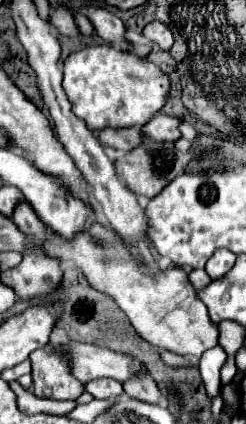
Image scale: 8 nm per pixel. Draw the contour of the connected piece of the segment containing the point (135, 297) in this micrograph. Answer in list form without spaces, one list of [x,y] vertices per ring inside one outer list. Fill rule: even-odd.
[[[92,222],[90,228],[76,234],[72,242],[48,230],[44,250],[48,250],[52,258],[74,262],[90,286],[102,294],[110,294],[110,298],[128,316],[134,330],[152,346],[176,352],[180,356],[200,358],[204,350],[218,344],[218,326],[210,320],[200,298],[196,298],[196,288],[190,284],[188,274],[178,266],[158,272],[150,272],[148,266],[140,266],[140,262],[132,258],[132,250],[120,242],[120,234],[112,234],[108,226]]]

